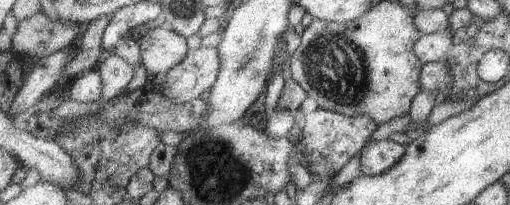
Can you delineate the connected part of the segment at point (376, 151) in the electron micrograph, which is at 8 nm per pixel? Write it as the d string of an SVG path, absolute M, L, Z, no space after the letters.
M390 139L370 141L361 153L363 174L379 175L392 168L406 154L406 147Z

